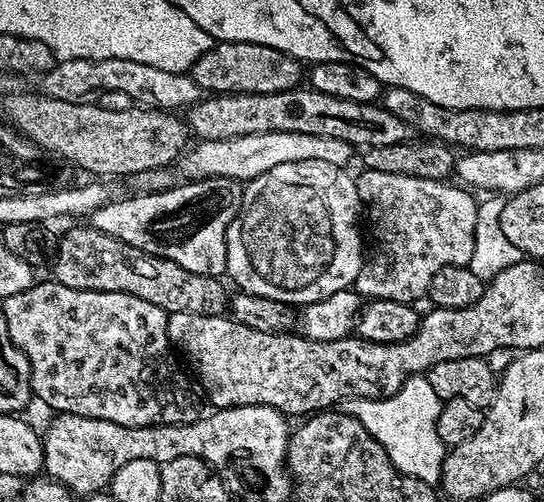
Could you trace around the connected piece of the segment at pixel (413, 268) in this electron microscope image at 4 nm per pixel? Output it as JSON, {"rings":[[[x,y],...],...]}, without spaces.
{"rings":[[[366,169],[360,172],[355,184],[359,202],[365,212],[369,250],[366,252],[363,268],[357,273],[353,289],[368,300],[388,299],[418,304],[418,299],[422,300],[426,296],[429,281],[433,281],[433,277],[440,269],[445,269],[445,265],[466,267],[470,264],[475,252],[475,230],[481,210],[480,204],[470,190],[451,181],[409,177],[405,173],[377,173]]]}

